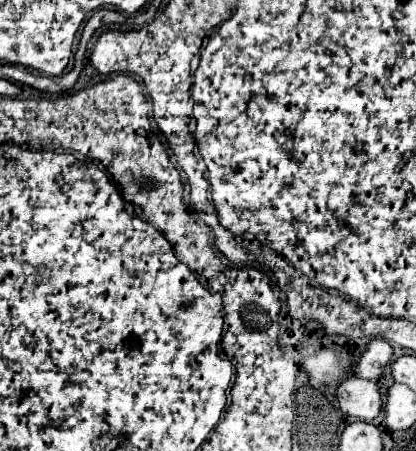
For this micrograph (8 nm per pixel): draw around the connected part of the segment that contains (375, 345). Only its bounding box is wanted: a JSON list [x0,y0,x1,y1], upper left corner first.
[353,339,393,381]

